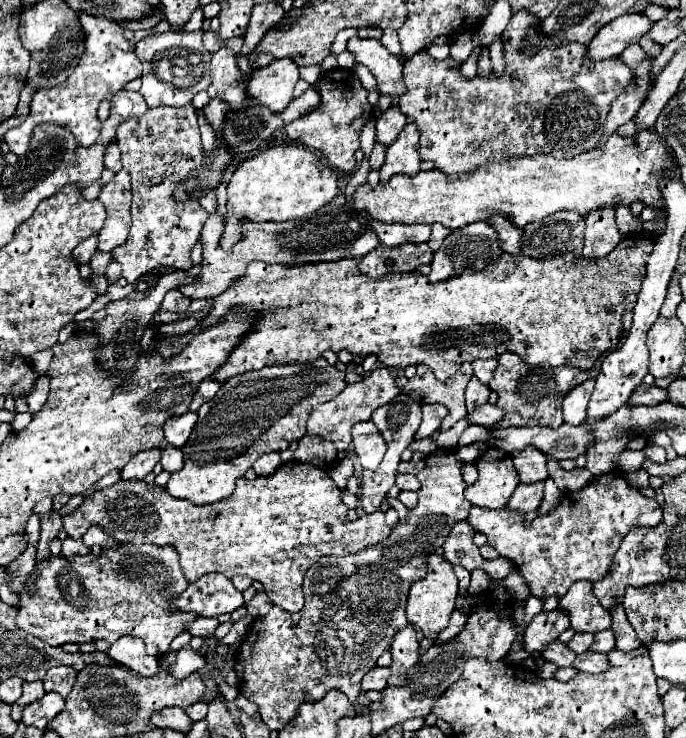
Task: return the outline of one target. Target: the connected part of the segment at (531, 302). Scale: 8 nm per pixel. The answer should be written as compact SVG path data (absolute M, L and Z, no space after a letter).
M628 235L622 243L604 259L584 259L574 253L566 253L552 259L528 259L512 257L504 251L496 261L480 271L460 271L444 283L430 283L422 273L390 273L378 279L360 275L354 259L342 261L324 261L304 263L304 265L266 265L262 261L252 261L248 265L246 277L238 279L228 291L218 295L214 309L200 321L200 325L178 339L160 339L156 349L164 357L178 353L192 335L198 335L208 325L216 323L228 311L234 309L256 309L260 319L254 325L242 343L230 353L228 363L222 365L212 377L220 383L228 381L234 375L248 373L252 369L262 369L264 365L274 363L310 363L312 359L322 357L326 349L332 351L350 351L356 357L376 355L386 367L404 369L408 365L428 365L436 379L448 379L456 373L456 363L474 361L474 359L496 359L502 353L510 351L520 355L524 363L540 365L550 363L552 367L572 365L578 369L592 369L596 359L622 343L622 315L632 311L642 279L646 275L646 261L652 253L654 237L646 235Z

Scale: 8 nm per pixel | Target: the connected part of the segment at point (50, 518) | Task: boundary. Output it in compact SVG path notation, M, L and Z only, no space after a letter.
M50 511L46 515L40 515L40 541L38 541L38 563L42 563L50 555L50 541L56 539L58 531L62 529L62 517L58 511Z

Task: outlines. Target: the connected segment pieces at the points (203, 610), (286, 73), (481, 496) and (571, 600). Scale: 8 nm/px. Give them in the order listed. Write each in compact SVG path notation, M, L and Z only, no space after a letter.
M210 573L194 581L180 597L174 599L178 611L194 611L200 617L218 617L244 605L242 593L226 575Z
M274 59L268 67L252 71L248 95L272 111L282 111L294 99L298 79L298 65L292 59Z
M498 455L496 461L480 459L476 461L476 469L480 477L474 485L466 487L466 499L484 509L502 509L520 485L510 455Z
M574 583L560 599L560 609L568 611L574 631L598 633L608 629L608 611L592 597L590 583Z

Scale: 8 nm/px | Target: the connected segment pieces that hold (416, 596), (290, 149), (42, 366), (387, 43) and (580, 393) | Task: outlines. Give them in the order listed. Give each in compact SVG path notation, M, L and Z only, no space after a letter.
M428 555L428 571L426 577L412 583L408 591L408 603L406 603L406 615L412 625L416 625L426 637L438 635L446 625L454 611L454 601L458 597L458 579L454 577L452 565L442 555Z
M276 145L260 151L252 159L238 165L228 181L228 221L222 235L222 249L232 247L242 239L242 221L290 221L306 217L330 203L338 193L338 177L334 169L324 165L316 153L302 145Z
M46 349L44 353L40 351L40 353L32 355L32 357L28 357L28 363L34 365L40 375L46 375L46 371L48 371L48 367L50 367L50 359L52 359L52 349Z
M386 29L380 41L382 41L382 45L384 45L388 51L392 51L396 57L404 59L404 55L402 55L402 51L400 51L400 41L398 41L398 35L396 35L394 29Z
M588 379L588 381L584 381L582 385L574 387L574 389L564 397L562 409L564 409L564 421L566 421L566 423L582 425L582 423L586 421L586 407L588 407L592 389L594 389L594 379Z

